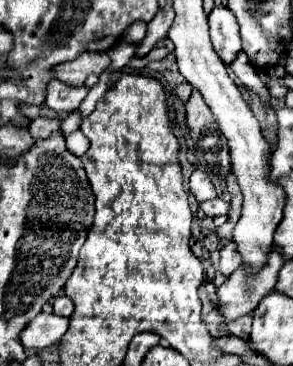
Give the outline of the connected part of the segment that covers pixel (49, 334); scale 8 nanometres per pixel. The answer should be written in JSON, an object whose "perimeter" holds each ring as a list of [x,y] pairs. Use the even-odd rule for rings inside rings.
{"perimeter":[[[41,312],[35,316],[25,332],[21,332],[21,342],[25,348],[37,348],[43,350],[63,338],[63,334],[69,328],[69,318],[65,316],[55,316],[55,314],[45,314]]]}

